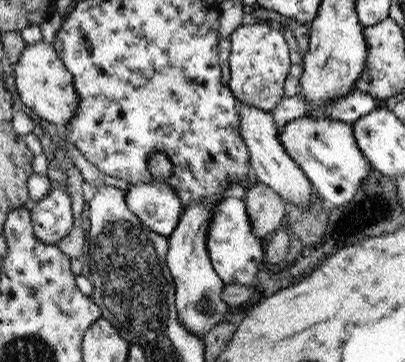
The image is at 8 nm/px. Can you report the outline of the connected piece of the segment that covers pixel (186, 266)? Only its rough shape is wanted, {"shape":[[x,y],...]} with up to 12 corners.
{"shape":[[226,188],[185,209],[166,264],[179,321],[205,336],[228,312],[207,235]]}

